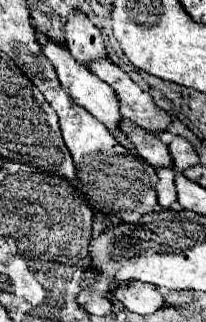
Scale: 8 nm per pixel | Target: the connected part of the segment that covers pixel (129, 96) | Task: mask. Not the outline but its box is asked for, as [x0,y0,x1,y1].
[89,60,171,132]

